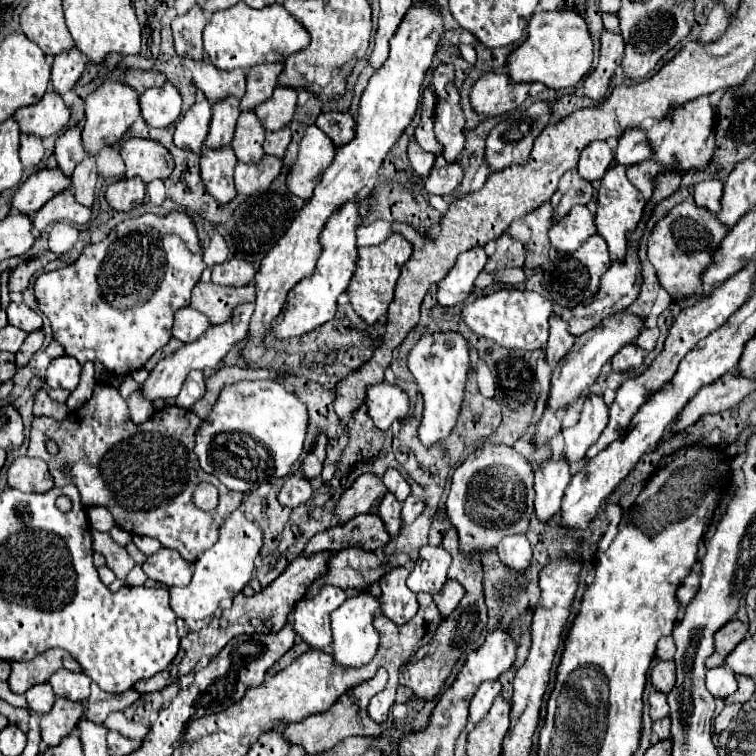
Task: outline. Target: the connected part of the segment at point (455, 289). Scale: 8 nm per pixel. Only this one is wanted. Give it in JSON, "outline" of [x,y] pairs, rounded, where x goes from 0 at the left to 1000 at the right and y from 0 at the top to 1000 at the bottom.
{"outline":[[[624,327],[611,337],[606,337],[601,353],[579,374],[579,388],[577,388],[579,401],[587,406],[598,406],[614,398],[627,382],[627,369],[635,364],[643,345],[646,340],[638,327]]]}

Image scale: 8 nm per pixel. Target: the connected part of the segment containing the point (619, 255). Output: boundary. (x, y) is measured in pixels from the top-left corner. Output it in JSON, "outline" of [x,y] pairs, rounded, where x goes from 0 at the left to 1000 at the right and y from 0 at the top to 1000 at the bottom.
{"outline":[[[823,218],[807,221],[802,226],[802,231],[796,234],[796,247],[791,250],[791,276],[788,276],[786,295],[788,295],[791,311],[796,311],[799,319],[804,321],[804,332],[807,332],[810,343],[815,343],[815,345],[825,343],[825,337],[828,337],[828,319],[831,319],[828,308],[841,303],[841,298],[844,298],[844,292],[849,287],[852,271],[854,271],[852,261],[828,237],[828,224]]]}

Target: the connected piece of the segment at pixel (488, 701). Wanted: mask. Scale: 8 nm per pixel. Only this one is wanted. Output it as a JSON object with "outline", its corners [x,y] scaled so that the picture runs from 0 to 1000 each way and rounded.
{"outline":[[[659,898],[638,903],[622,927],[622,954],[632,956],[643,946],[643,940],[651,935],[651,930],[661,919],[661,914],[664,914],[664,903]]]}

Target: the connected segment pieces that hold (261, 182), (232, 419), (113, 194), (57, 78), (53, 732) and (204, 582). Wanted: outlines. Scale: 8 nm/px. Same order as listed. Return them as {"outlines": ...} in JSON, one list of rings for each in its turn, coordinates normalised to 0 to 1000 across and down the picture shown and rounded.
{"outlines":[[[[349,205],[347,213],[341,213],[341,218],[320,218],[320,213],[315,213],[310,224],[312,253],[317,258],[347,255],[368,234],[370,224],[373,224],[373,210],[357,205]]],[[[315,504],[310,509],[299,509],[280,544],[272,549],[267,562],[259,573],[259,591],[257,599],[262,602],[265,618],[291,634],[299,644],[310,649],[333,649],[341,639],[354,639],[357,631],[378,631],[384,618],[394,610],[402,578],[407,565],[407,546],[397,528],[378,517],[368,504]]],[[[161,234],[159,239],[148,242],[140,250],[140,266],[146,269],[148,276],[156,279],[175,279],[177,274],[190,269],[190,261],[193,261],[193,245],[180,234],[175,237]]],[[[95,62],[87,70],[79,70],[71,75],[69,83],[69,115],[74,123],[87,123],[93,120],[101,107],[106,104],[108,94],[114,89],[114,75],[108,70],[103,70],[101,62]]],[[[74,925],[66,943],[56,946],[53,964],[56,980],[61,985],[77,985],[82,975],[93,972],[101,964],[101,954],[108,948],[108,930],[98,930],[90,925]]],[[[312,673],[310,679],[304,679],[304,684],[299,684],[288,705],[288,716],[257,742],[257,761],[251,774],[225,779],[228,806],[238,819],[267,821],[283,816],[291,798],[296,792],[307,792],[310,787],[315,787],[320,776],[333,766],[333,755],[339,750],[336,742],[347,726],[344,697]]]]}

